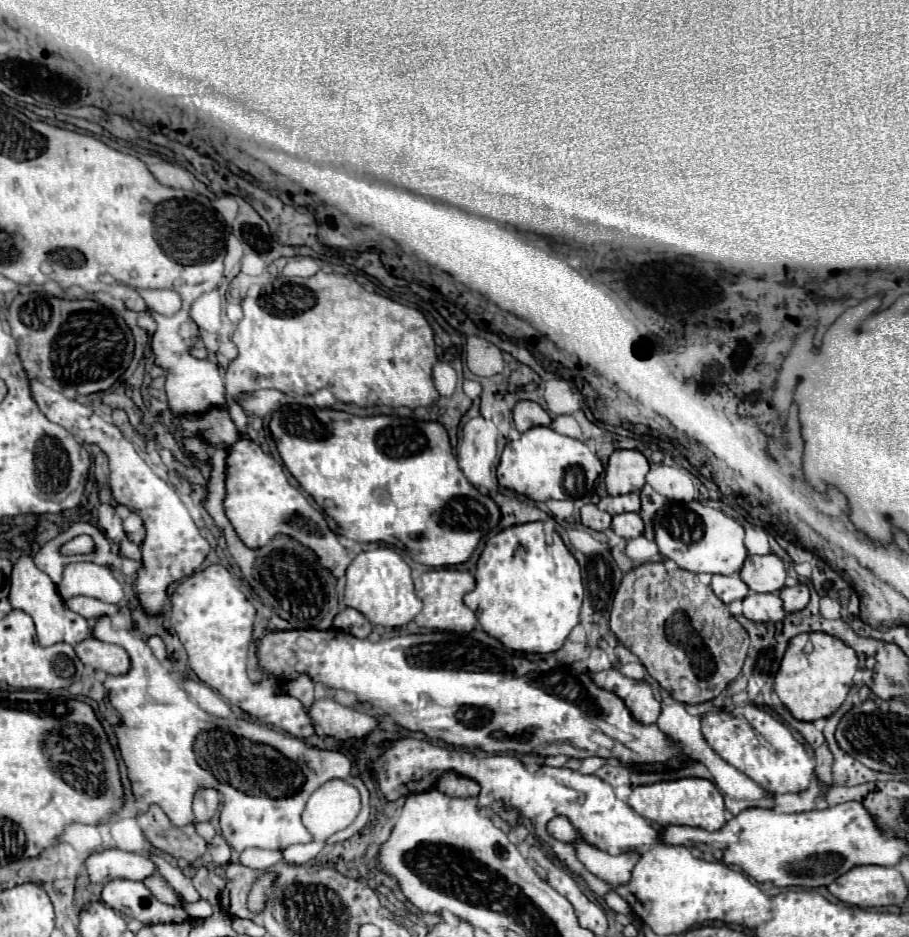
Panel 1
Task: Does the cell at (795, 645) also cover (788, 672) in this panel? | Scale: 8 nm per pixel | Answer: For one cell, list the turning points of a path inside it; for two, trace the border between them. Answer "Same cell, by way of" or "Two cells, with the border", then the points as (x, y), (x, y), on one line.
Same cell, by way of (789, 659)

